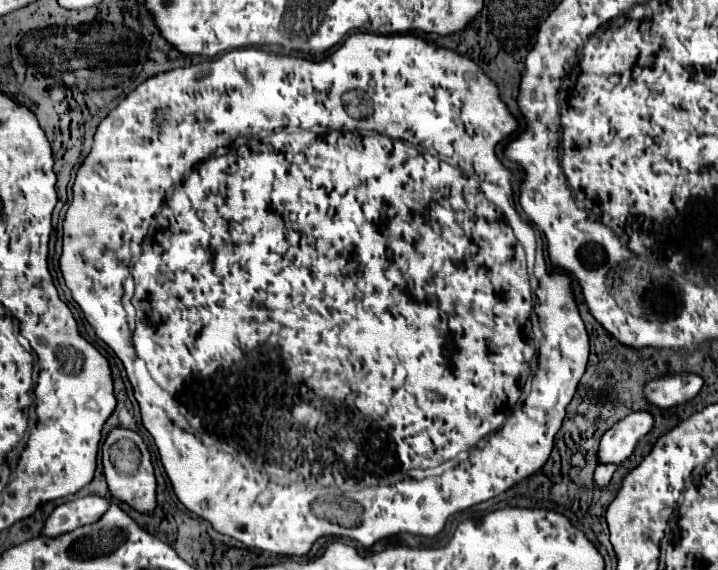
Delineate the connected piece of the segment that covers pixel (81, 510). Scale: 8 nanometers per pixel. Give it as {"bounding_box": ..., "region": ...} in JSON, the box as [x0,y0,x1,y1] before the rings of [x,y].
{"bounding_box":[42,494,110,536],"region":[[[96,494],[68,500],[68,502],[54,508],[54,512],[46,520],[46,526],[42,532],[48,536],[72,532],[84,524],[96,522],[108,510],[108,506],[110,506],[110,502],[102,496],[96,496]]]}

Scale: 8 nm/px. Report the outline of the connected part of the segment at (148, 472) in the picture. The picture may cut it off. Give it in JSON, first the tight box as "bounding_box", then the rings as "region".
{"bounding_box":[102,426,156,512],"region":[[[114,426],[102,444],[102,462],[108,488],[116,498],[128,502],[140,512],[152,512],[156,508],[156,478],[151,455],[138,432],[124,426]]]}

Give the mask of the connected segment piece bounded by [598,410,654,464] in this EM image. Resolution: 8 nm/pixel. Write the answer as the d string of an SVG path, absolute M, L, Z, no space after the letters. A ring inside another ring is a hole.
M646 410L632 412L626 418L618 420L604 436L600 442L600 452L598 452L598 462L608 462L608 464L620 464L624 462L636 448L638 440L646 436L654 426L654 416Z

